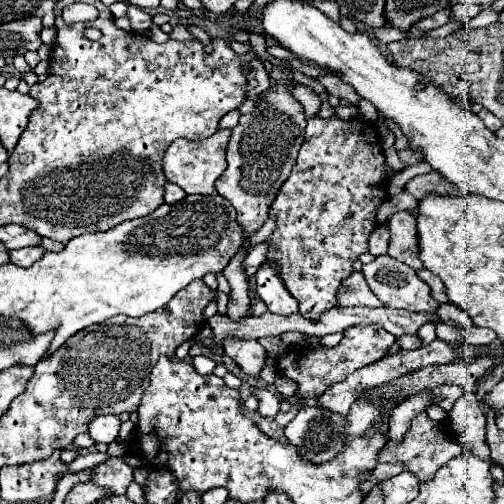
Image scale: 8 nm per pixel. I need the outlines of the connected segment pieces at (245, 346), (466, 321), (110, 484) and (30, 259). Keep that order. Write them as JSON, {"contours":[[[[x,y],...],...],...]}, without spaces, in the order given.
{"contours":[[[[227,338],[223,342],[225,354],[231,356],[243,370],[245,376],[259,376],[261,368],[265,366],[267,352],[257,340],[241,340],[241,338]]],[[[441,304],[439,306],[439,310],[437,310],[437,314],[439,316],[443,316],[443,322],[445,324],[451,324],[451,326],[463,326],[463,328],[469,328],[469,326],[473,326],[473,322],[471,322],[471,318],[467,316],[467,312],[463,312],[459,306],[455,306],[455,304]]],[[[123,456],[109,458],[91,470],[91,482],[95,486],[107,488],[113,494],[125,494],[127,486],[133,482],[133,468],[125,462]]],[[[29,246],[29,248],[19,248],[19,250],[11,250],[11,262],[17,266],[31,266],[35,260],[39,260],[39,256],[45,254],[43,246]]]]}

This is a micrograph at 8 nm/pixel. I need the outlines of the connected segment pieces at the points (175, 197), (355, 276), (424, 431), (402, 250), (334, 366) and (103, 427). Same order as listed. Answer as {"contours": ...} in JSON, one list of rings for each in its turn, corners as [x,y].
{"contours":[[[[171,182],[165,184],[165,202],[167,202],[167,204],[175,204],[175,202],[183,200],[185,196],[187,196],[187,194],[185,194],[183,188],[179,188],[179,186],[171,184]]],[[[353,272],[347,276],[339,290],[337,290],[337,308],[351,308],[351,306],[379,306],[379,300],[369,290],[363,272]]],[[[425,412],[415,416],[409,432],[407,432],[407,438],[401,442],[401,444],[393,444],[393,442],[387,442],[385,446],[380,450],[377,456],[378,463],[399,463],[405,462],[407,464],[407,470],[413,472],[421,482],[423,480],[431,480],[431,476],[439,470],[439,466],[443,466],[445,462],[449,462],[451,458],[459,456],[463,452],[463,448],[459,446],[457,440],[451,440],[451,436],[447,434],[445,426],[441,422],[433,422]]],[[[411,210],[395,212],[389,218],[389,256],[405,262],[413,270],[419,270],[423,264],[415,252],[415,214]]],[[[379,326],[349,328],[347,332],[343,332],[343,340],[337,346],[333,346],[333,348],[309,348],[309,346],[293,348],[279,358],[277,366],[279,366],[281,376],[287,376],[293,382],[297,382],[297,394],[303,400],[307,400],[313,396],[321,396],[335,382],[345,380],[355,370],[359,370],[371,362],[381,360],[393,342],[395,342],[395,336]]],[[[115,414],[97,416],[97,418],[89,424],[89,434],[91,434],[91,438],[95,440],[95,444],[97,444],[97,442],[109,444],[109,442],[117,440],[117,436],[119,436],[119,426],[121,426],[121,420],[119,420],[119,416],[115,416]]]]}

